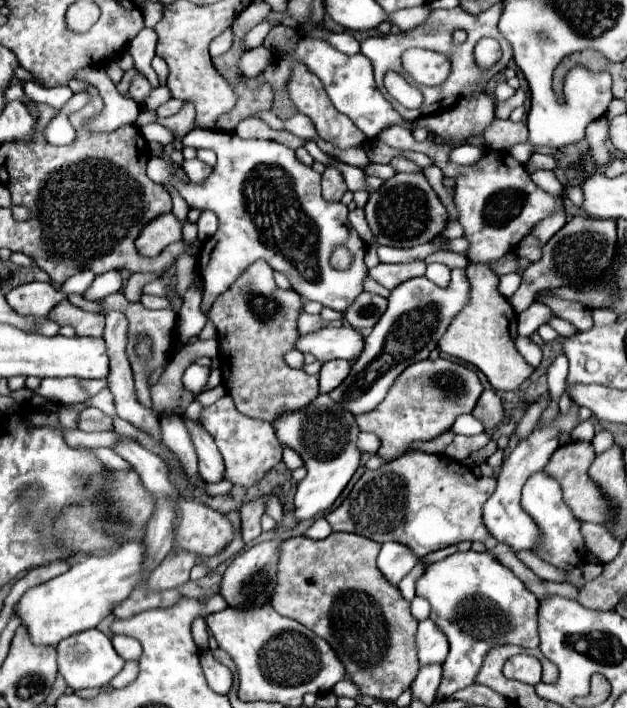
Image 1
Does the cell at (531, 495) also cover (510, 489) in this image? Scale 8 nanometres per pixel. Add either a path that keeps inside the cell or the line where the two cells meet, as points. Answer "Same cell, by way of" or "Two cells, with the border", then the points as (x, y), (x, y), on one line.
Two cells, with the border (540, 534), (532, 517), (522, 510), (520, 498), (522, 488), (528, 481), (528, 478), (536, 472), (544, 471)

